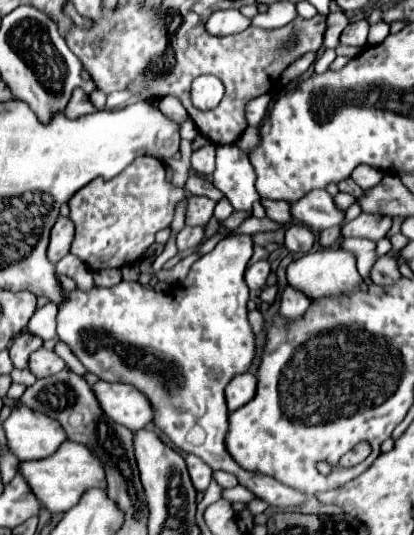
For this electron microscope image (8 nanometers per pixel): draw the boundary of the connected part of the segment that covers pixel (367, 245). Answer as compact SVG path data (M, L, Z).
M342 238L342 248L356 256L358 272L370 284L370 270L372 270L372 266L378 260L376 244L374 242L366 242L362 238Z

